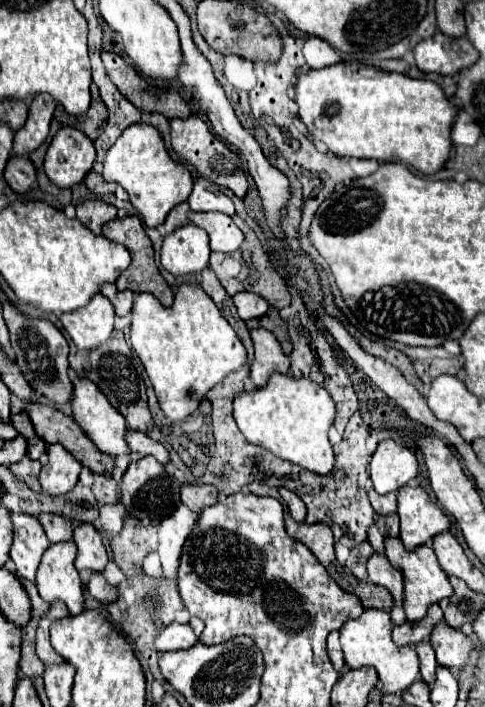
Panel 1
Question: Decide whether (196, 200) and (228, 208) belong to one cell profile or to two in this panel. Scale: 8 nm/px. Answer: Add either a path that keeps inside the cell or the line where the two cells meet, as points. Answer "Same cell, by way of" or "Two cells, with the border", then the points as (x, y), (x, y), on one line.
Same cell, by way of (212, 205)

